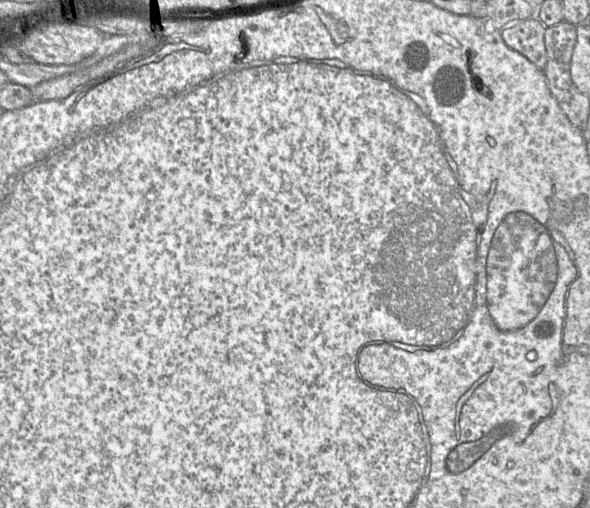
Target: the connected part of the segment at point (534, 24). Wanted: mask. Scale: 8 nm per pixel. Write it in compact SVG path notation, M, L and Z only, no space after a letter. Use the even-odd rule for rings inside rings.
M531 17L504 27L500 33L508 47L524 55L543 71L547 64L545 28L537 17Z

